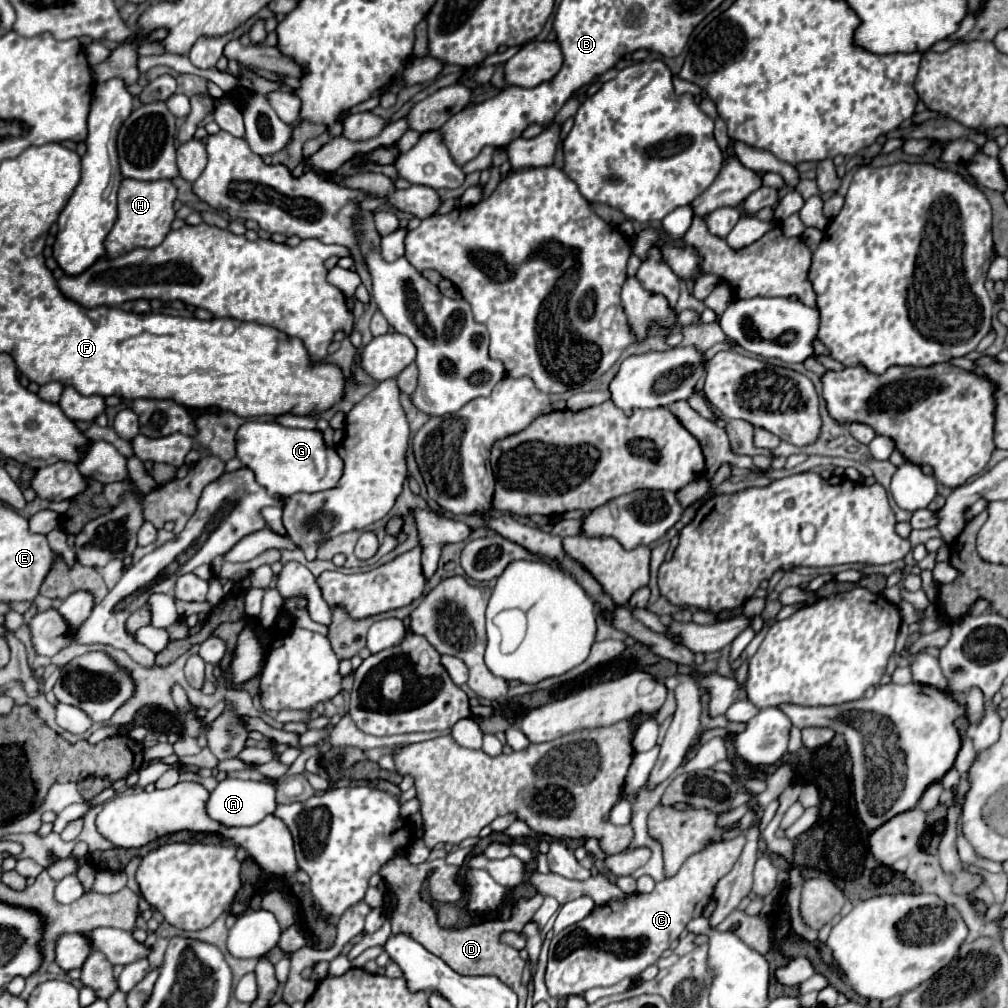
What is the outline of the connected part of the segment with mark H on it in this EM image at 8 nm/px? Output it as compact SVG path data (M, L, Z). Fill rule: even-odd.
M125 178L118 190L119 214L117 222L111 228L109 236L105 238L105 256L117 258L135 248L153 248L163 242L167 232L171 230L171 222L175 220L173 200L177 192L169 180L155 180L155 182L141 182L133 178Z

